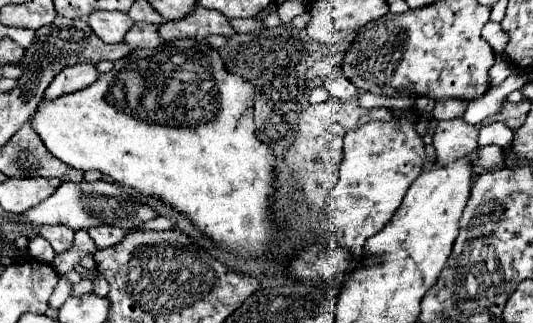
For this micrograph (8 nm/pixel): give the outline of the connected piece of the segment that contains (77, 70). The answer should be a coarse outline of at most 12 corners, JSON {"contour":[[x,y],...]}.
{"contour":[[76,63],[58,73],[44,93],[56,99],[98,79],[94,63]]}

